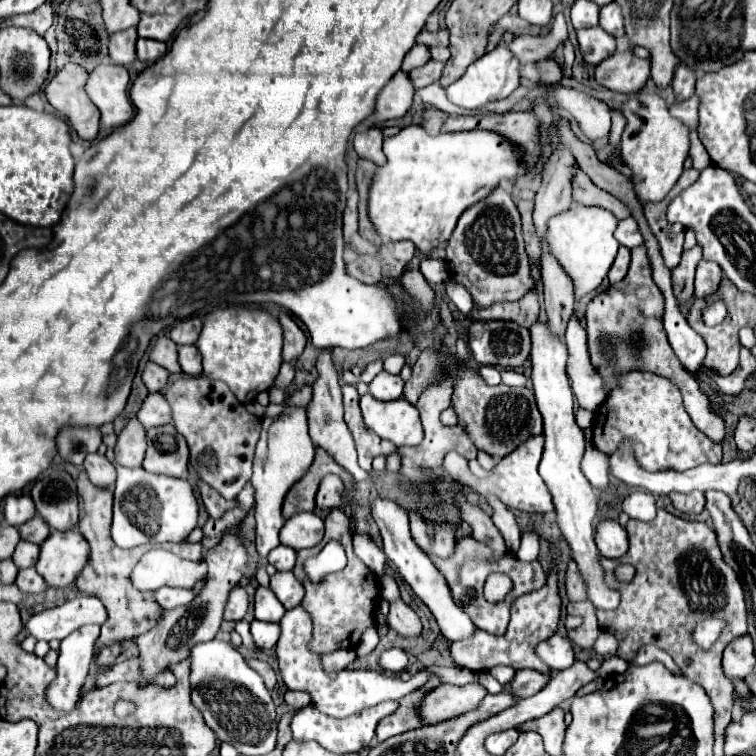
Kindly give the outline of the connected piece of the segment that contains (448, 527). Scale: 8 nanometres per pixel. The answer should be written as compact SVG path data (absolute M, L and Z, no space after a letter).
M410 512L410 530L414 540L420 544L422 550L432 552L440 558L446 558L454 550L454 534L456 534L456 524L450 522L426 522L420 514Z

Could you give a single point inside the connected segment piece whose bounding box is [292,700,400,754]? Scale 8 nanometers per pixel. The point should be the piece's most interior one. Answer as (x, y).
(351, 734)

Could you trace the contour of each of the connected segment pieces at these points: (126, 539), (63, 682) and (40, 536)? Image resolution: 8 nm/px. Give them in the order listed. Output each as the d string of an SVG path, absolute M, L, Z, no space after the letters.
M118 466L118 480L114 486L114 522L112 540L120 548L134 548L140 544L184 544L198 524L198 500L194 488L180 478L150 474L144 468Z
M90 624L90 626L78 628L76 632L72 632L70 636L66 636L62 640L60 656L58 656L58 664L56 664L56 678L46 688L46 702L54 710L68 714L80 702L80 692L82 692L82 686L84 686L86 676L88 676L88 670L90 670L90 662L92 662L92 656L94 656L94 642L96 642L98 634L100 634L100 626L92 626Z
M34 516L26 524L18 526L18 532L20 532L22 540L34 542L34 544L42 544L48 538L50 528L48 528L48 524L44 524L44 520L40 520L40 516Z

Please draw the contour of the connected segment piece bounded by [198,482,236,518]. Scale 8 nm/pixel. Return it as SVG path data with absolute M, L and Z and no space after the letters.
M200 482L198 488L200 488L202 500L204 500L204 506L206 506L210 518L220 518L228 508L236 506L236 500L224 500L220 494L212 492L212 488L208 488L204 482Z

